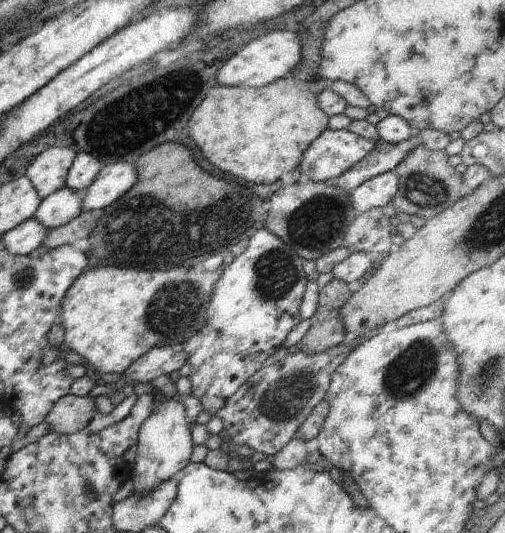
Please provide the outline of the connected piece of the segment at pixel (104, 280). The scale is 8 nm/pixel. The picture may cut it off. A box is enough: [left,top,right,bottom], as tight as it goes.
[59,255,232,376]

